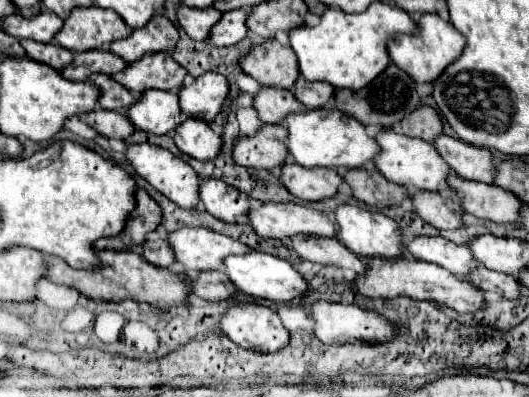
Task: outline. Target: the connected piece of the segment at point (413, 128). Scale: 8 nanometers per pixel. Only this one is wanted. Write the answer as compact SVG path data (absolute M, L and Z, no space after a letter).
M419 106L409 116L405 116L405 120L399 122L399 130L405 136L413 136L413 138L421 138L425 142L433 142L441 134L443 124L441 124L439 114L431 106Z

